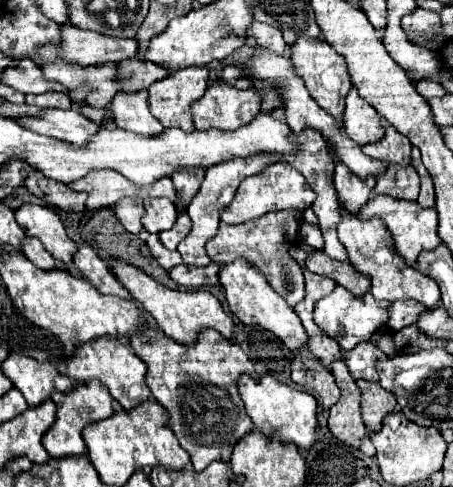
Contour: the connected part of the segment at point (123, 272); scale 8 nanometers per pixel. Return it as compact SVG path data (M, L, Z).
M115 262L111 264L113 274L119 278L119 282L129 290L129 294L133 296L133 300L137 300L145 312L149 312L155 322L159 324L159 328L173 338L175 342L183 344L183 346L195 346L197 336L201 330L205 328L213 328L217 330L223 338L231 340L233 338L233 320L225 314L221 302L211 294L211 292L185 292L185 290L169 290L165 286L161 286L159 282L155 282L151 276L147 276L143 270L131 266L131 264L123 264L123 262Z

